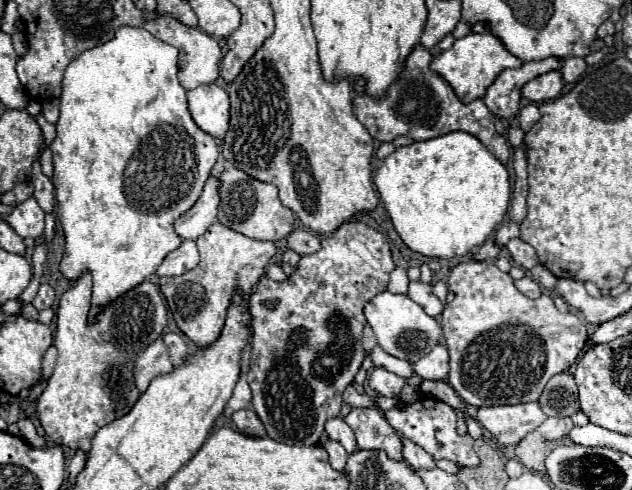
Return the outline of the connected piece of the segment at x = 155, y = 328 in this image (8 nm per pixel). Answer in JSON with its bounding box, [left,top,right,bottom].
[36,274,166,452]

